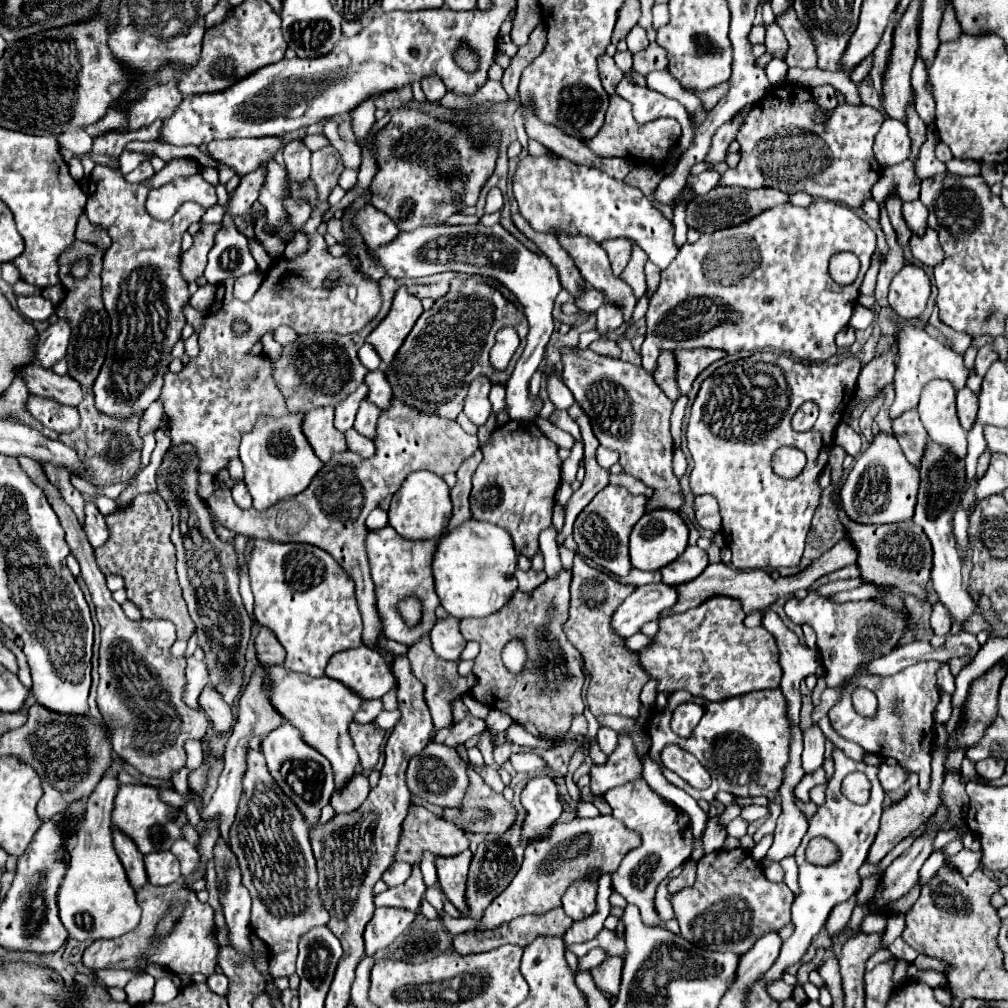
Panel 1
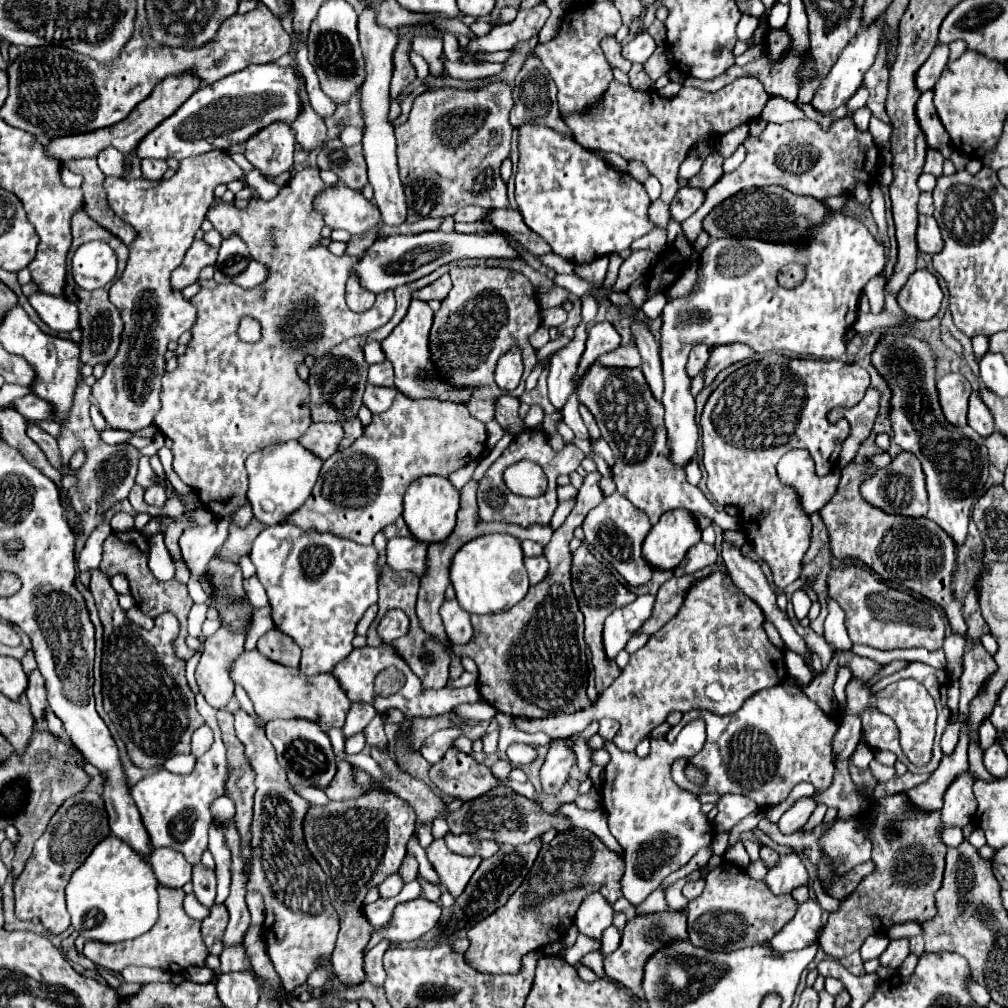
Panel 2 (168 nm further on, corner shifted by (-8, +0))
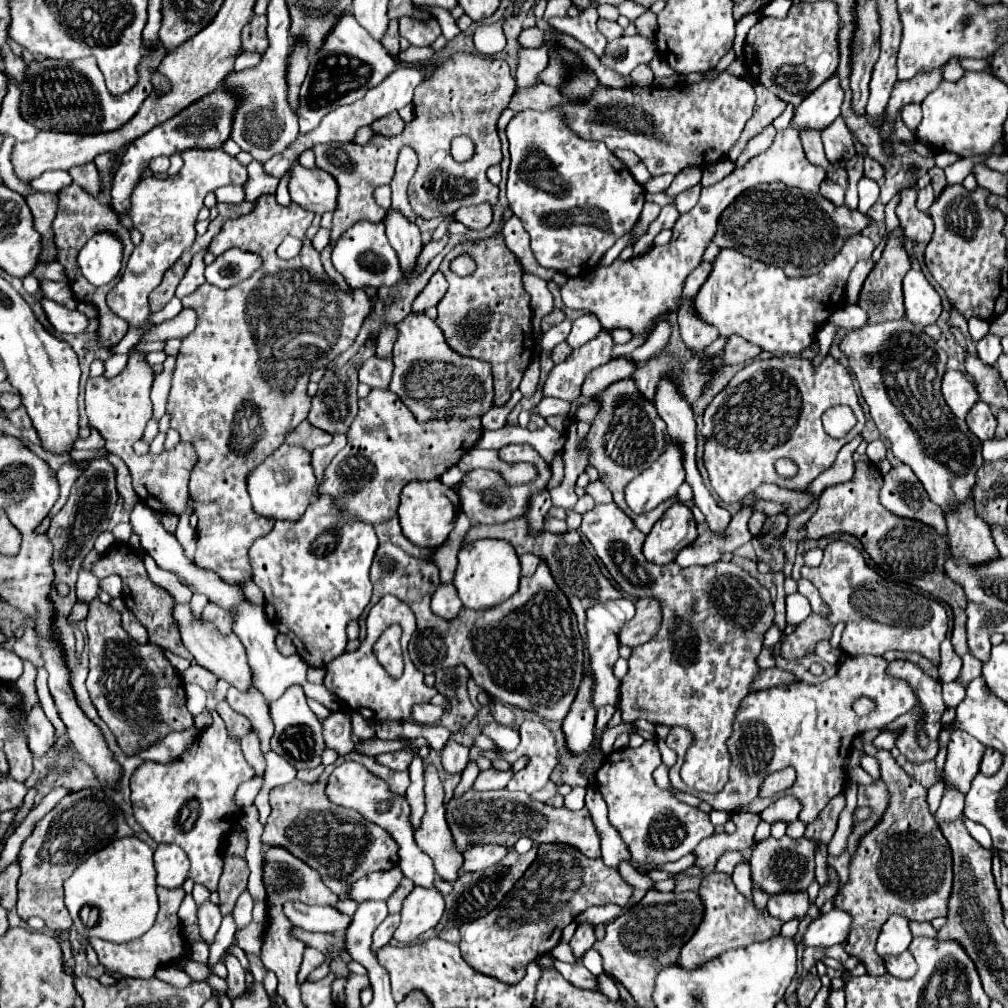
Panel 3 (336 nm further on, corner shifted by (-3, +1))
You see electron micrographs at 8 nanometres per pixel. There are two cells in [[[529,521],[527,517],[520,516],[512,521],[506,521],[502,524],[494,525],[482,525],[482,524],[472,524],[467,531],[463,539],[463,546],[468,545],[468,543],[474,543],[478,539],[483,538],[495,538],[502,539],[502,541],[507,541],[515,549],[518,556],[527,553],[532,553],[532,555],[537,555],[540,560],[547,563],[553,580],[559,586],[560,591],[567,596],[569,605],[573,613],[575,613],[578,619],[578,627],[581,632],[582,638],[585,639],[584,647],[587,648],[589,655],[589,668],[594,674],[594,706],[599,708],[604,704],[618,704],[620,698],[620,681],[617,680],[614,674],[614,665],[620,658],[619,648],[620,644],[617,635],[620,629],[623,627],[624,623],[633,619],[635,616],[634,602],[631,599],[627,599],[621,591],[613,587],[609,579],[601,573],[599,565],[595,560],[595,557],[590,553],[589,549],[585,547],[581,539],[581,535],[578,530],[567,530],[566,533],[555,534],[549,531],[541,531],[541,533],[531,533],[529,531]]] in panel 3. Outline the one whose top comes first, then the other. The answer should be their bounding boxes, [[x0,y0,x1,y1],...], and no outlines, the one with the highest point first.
[[462,516,623,639],[584,595,635,708]]

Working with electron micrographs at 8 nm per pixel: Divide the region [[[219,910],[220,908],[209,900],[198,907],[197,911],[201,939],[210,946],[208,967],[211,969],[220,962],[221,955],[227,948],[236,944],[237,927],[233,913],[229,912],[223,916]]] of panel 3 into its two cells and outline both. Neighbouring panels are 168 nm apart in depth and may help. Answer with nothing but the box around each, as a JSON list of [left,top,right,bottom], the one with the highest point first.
[[198,901,223,945],[208,912,237,969]]

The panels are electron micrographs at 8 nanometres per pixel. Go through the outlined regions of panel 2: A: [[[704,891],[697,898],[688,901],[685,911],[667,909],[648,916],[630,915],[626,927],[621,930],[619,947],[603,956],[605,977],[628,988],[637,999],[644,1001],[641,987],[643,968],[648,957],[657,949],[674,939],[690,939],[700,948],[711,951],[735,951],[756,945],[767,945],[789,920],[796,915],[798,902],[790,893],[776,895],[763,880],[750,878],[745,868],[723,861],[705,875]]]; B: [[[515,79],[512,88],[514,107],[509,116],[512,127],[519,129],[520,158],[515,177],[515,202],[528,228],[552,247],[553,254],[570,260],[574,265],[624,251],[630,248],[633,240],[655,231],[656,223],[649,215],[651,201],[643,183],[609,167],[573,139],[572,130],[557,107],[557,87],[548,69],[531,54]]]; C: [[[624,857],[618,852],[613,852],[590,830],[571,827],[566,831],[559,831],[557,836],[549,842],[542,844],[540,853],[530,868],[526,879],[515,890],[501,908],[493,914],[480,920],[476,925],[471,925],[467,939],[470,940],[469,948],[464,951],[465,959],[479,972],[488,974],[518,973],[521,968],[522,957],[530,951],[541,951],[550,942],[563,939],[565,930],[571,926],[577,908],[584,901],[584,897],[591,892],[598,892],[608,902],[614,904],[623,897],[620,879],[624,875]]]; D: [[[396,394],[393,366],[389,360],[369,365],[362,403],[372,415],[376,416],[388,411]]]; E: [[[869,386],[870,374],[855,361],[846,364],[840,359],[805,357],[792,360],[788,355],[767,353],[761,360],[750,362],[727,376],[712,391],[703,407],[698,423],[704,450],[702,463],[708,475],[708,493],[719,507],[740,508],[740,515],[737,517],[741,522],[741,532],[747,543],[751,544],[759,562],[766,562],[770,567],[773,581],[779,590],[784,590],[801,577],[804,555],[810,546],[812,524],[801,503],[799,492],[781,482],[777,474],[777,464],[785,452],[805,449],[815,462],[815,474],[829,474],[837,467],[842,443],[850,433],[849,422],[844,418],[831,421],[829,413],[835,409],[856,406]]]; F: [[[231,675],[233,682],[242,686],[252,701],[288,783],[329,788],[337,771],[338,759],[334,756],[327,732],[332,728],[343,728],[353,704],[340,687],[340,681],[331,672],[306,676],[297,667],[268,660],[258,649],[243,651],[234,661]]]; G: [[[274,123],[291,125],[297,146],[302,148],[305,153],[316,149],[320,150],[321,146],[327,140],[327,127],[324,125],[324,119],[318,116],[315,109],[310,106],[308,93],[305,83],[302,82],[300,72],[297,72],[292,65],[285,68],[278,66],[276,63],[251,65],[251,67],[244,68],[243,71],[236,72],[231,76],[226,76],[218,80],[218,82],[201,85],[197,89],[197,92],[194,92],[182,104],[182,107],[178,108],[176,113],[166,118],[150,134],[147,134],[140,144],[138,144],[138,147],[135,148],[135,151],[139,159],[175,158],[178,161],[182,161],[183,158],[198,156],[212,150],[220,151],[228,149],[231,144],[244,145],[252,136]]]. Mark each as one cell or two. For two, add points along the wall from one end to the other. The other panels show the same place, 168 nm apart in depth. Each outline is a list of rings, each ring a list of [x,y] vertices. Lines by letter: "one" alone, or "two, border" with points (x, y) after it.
A: two, border (685, 911), (686, 932), (689, 938)
B: two, border (517, 127), (524, 122), (537, 122), (561, 134), (572, 137)
C: one
D: two, border (367, 383), (381, 386), (395, 389)
E: one
F: two, border (263, 724), (277, 718), (303, 718), (313, 722), (321, 731), (326, 733)
G: two, border (302, 82), (298, 86), (298, 91), (302, 97), (302, 110), (291, 125)

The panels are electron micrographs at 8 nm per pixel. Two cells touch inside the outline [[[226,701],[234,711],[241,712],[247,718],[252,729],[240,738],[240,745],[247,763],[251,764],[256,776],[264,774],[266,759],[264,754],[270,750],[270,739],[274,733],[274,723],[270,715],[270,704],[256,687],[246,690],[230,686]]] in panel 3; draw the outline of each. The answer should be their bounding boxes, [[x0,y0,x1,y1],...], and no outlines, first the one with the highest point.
[[226,686,274,754],[240,728,266,776]]

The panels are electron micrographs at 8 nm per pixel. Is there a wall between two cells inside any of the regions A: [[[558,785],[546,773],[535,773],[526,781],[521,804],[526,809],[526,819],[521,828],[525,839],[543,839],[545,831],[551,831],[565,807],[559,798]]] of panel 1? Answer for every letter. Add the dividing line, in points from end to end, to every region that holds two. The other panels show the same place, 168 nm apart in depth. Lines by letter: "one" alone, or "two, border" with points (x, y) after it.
A: one

